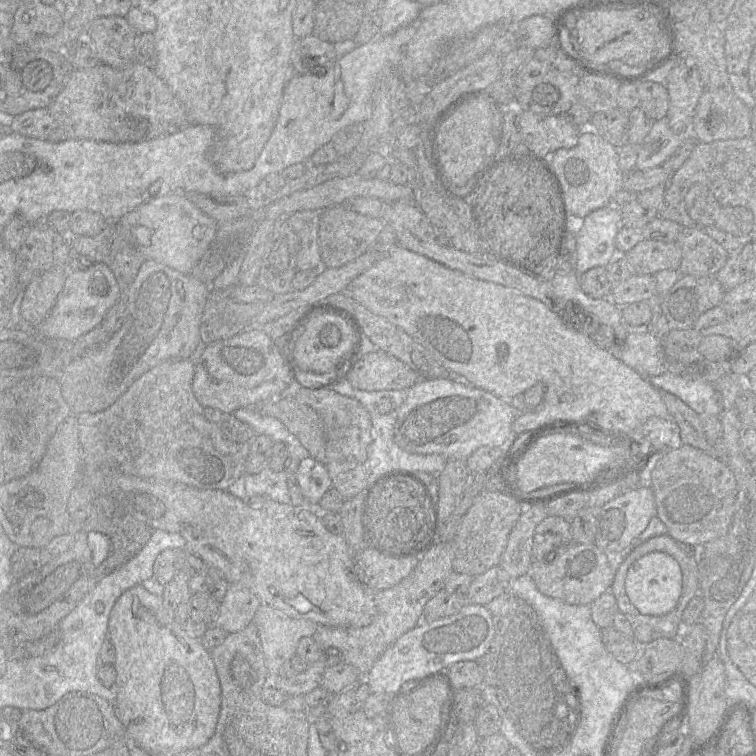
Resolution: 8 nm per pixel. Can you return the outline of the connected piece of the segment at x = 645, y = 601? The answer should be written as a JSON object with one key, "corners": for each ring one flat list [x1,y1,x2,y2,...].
{"corners":[[652,552,636,560,628,569,625,591,630,602,643,615,661,616,672,611,682,591,682,572,678,562,663,552]]}

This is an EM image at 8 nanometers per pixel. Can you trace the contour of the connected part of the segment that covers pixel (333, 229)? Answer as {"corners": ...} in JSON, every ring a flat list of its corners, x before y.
{"corners":[[345,204,331,206,321,211,319,247,323,266,342,267,356,260,375,242,385,225,382,218,359,214]]}

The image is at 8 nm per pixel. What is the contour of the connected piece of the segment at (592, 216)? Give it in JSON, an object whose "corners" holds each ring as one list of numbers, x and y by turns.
{"corners":[[605,206,592,211,584,218,582,228,576,234,576,272,606,267,616,256,616,235,621,228,621,209]]}

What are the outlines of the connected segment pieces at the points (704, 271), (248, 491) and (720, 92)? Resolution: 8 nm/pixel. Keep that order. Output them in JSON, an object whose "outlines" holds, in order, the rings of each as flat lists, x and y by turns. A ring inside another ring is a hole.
{"outlines":[[[683,227,675,242,682,254,680,275,715,276,730,257,719,243,695,228]],[[270,467,258,474,243,475,226,491,246,502,252,496,267,496,270,500,291,504,288,489,288,478,292,473,288,471,275,472]],[[731,87,705,88,698,100,690,133,698,142,742,139,751,134,752,109,740,100]]]}

